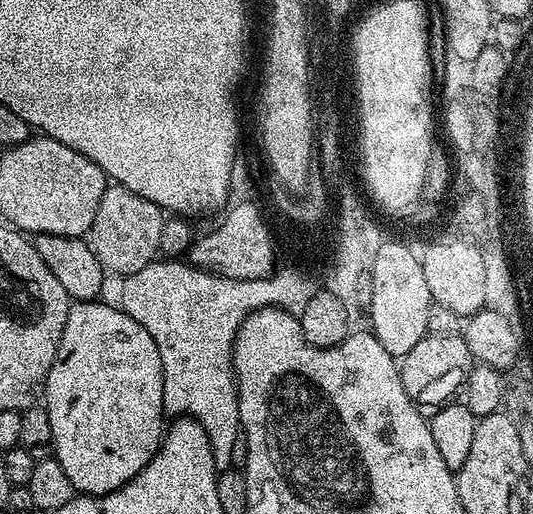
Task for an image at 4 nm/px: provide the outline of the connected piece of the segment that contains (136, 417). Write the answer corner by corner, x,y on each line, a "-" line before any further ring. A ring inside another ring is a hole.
71,304
44,382
44,404
54,424
53,458
68,471
68,479
72,479
72,487
78,493
107,493
131,477
152,455
168,413
164,403
164,367
152,335
121,308
106,304

